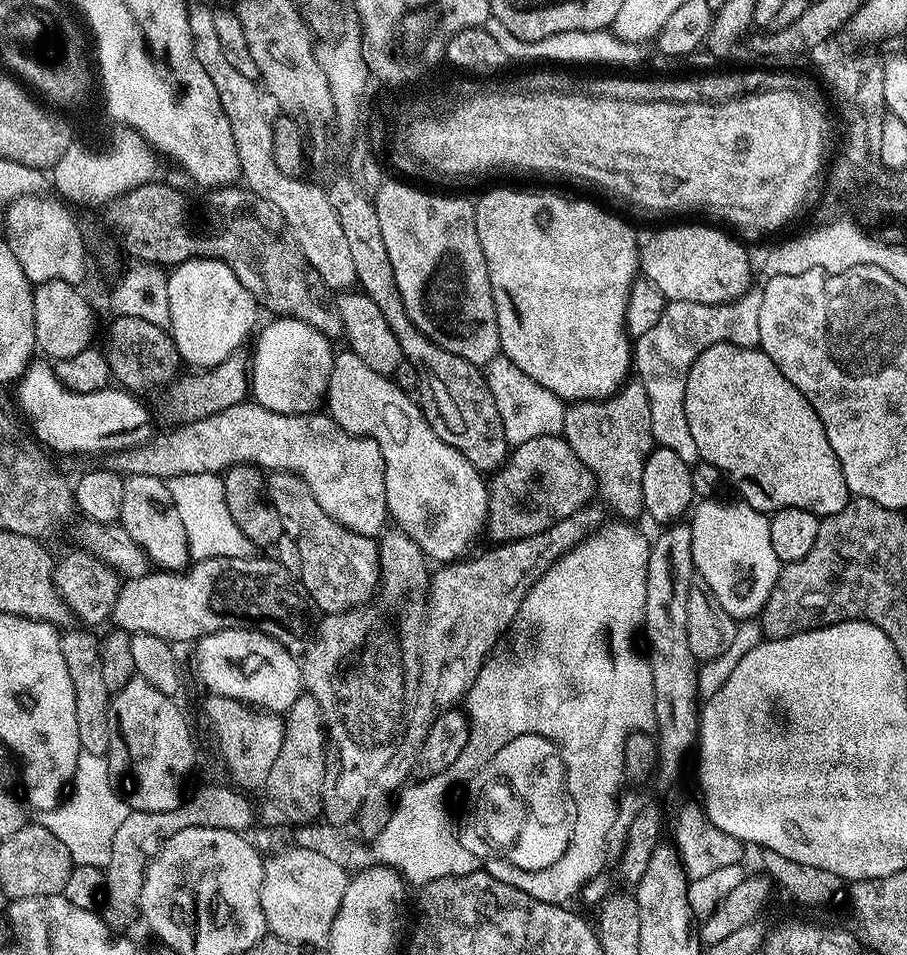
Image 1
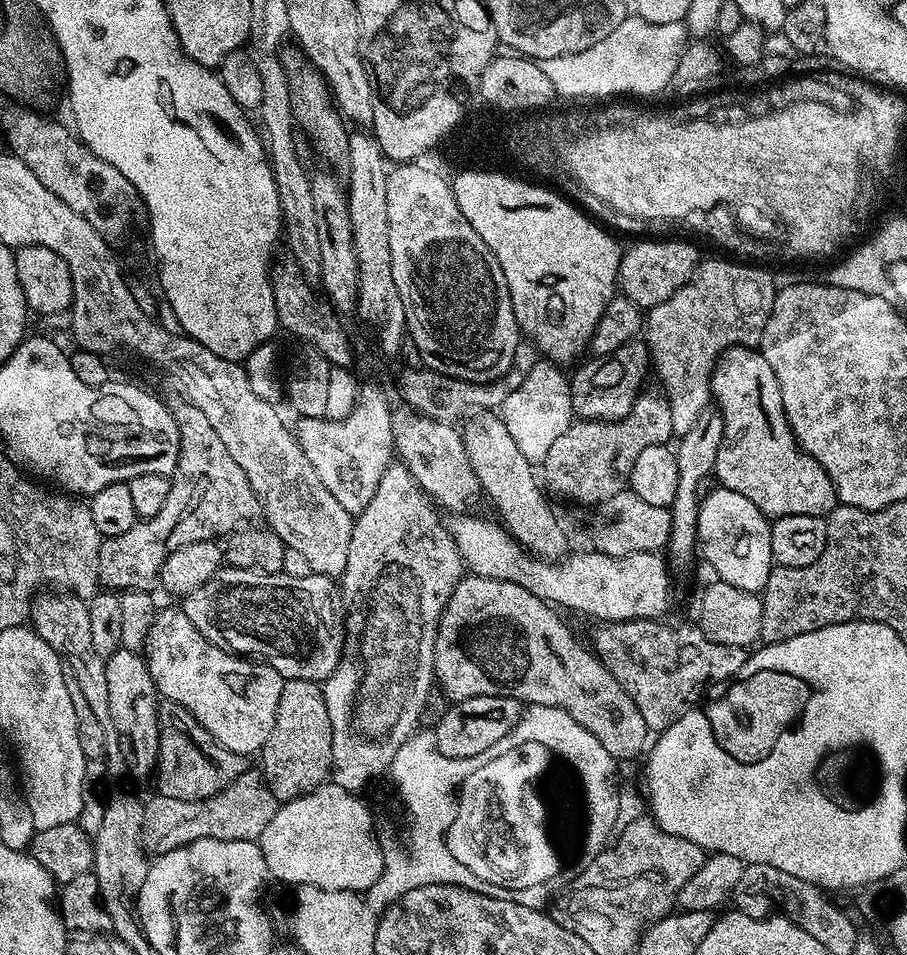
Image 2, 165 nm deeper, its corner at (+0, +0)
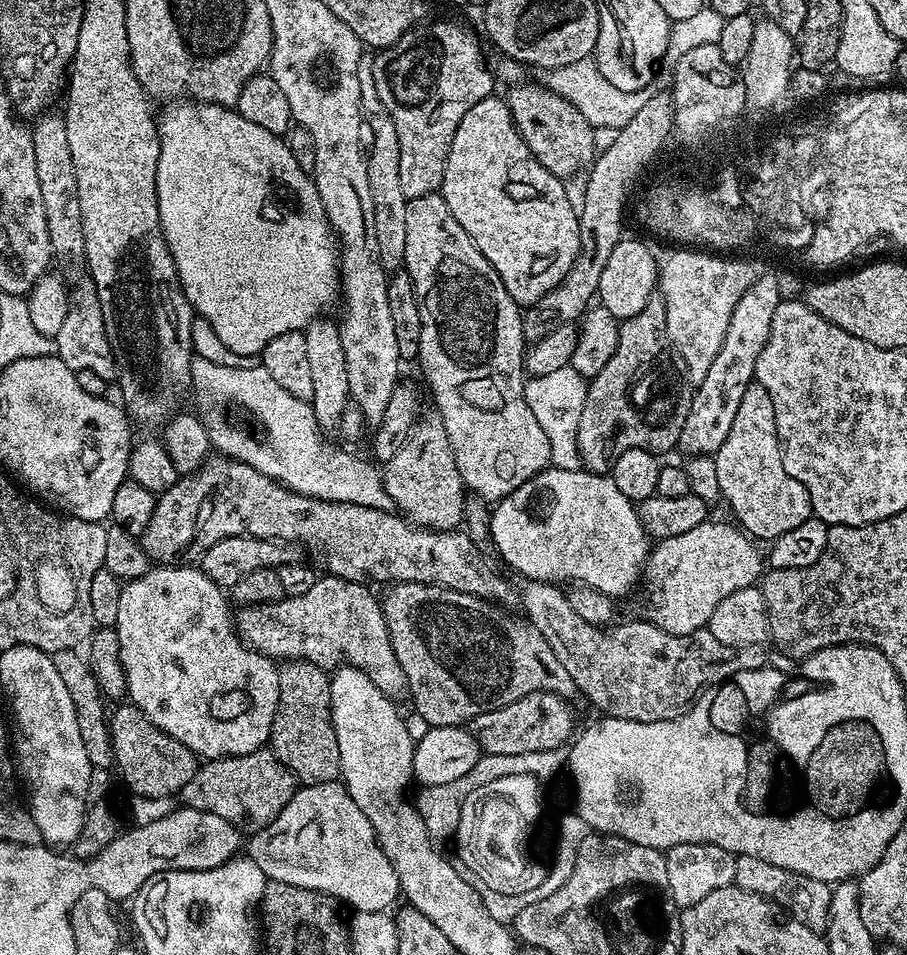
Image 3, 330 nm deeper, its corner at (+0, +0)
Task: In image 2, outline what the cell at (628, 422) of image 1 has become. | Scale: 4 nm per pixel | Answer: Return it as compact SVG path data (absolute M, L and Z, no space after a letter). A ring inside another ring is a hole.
M637 338L618 346L605 356L588 358L588 361L577 370L571 373L568 389L572 399L573 413L582 420L620 420L626 414L630 414L632 404L637 396L641 395L644 384L644 375L650 372L650 357L648 354L648 345L643 339Z

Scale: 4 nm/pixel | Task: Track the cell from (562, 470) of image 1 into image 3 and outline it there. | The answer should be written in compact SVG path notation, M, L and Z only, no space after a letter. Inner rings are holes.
M653 298L634 314L634 318L623 321L618 334L618 350L610 362L602 366L598 375L588 380L586 403L582 405L582 419L578 422L578 450L580 463L587 471L608 474L613 462L626 450L641 448L647 452L665 454L675 449L680 442L682 426L686 426L686 414L690 414L690 402L694 385L684 370L684 360L676 353L670 334L666 330L666 306L663 300Z

